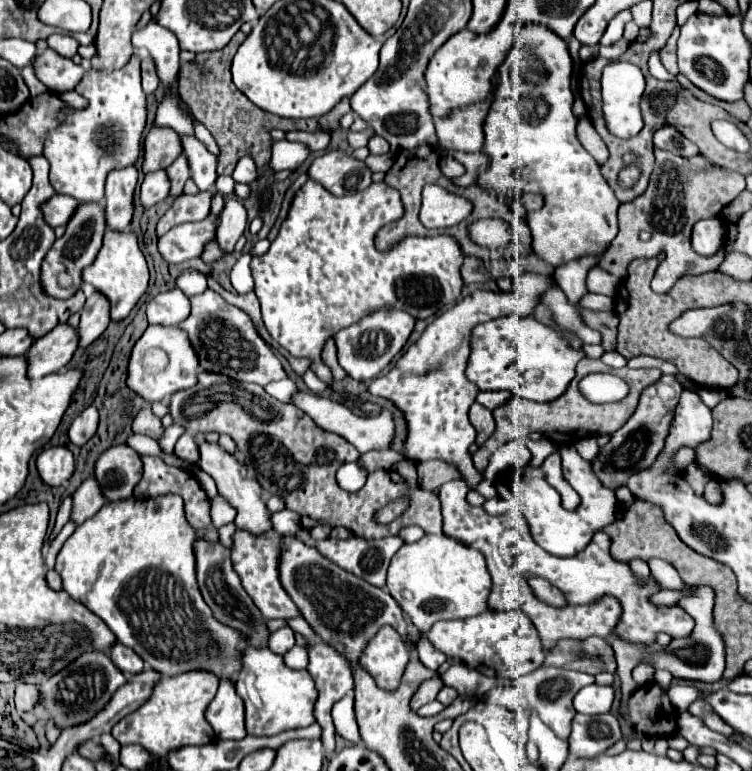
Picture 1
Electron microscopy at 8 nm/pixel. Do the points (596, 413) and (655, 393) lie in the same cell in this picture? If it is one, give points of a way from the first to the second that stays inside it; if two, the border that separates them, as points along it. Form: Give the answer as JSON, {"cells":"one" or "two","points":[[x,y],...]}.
{"cells":"two","points":[[611,435],[616,430],[619,430],[630,419],[630,416],[634,414],[640,394],[650,384],[657,382],[663,375]]}

